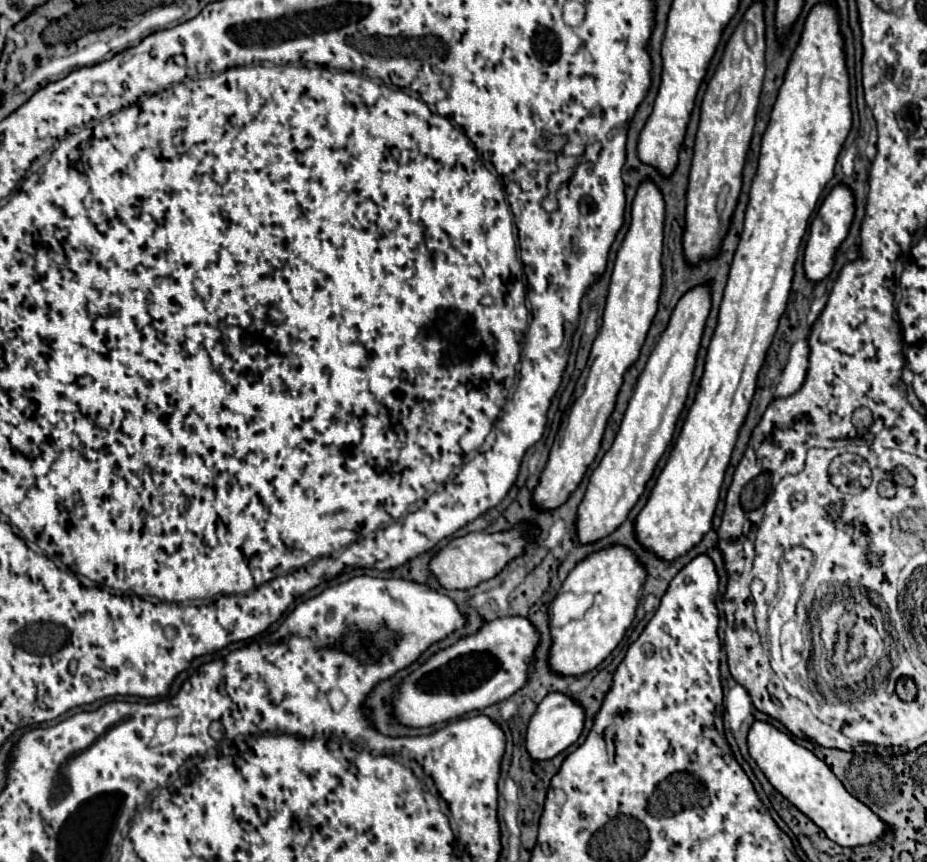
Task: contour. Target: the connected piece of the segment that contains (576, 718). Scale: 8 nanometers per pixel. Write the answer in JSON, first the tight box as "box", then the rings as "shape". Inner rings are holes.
{"box":[525,693,585,761],"shape":[[[565,693],[547,695],[539,703],[535,715],[529,721],[527,737],[525,737],[527,751],[537,761],[553,759],[553,757],[557,757],[561,751],[565,751],[569,745],[573,745],[581,737],[583,727],[585,727],[585,707],[581,703],[577,703],[573,697],[569,697]]]}

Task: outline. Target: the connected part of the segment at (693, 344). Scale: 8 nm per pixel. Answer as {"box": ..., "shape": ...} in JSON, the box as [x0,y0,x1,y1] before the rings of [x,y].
{"box":[577,287,711,543],"shape":[[[695,287],[677,303],[667,329],[663,331],[645,365],[645,371],[641,373],[641,379],[637,381],[615,443],[591,475],[587,493],[579,505],[577,537],[581,543],[597,541],[617,529],[627,519],[637,499],[643,495],[645,483],[651,479],[657,461],[673,439],[675,423],[687,399],[687,389],[693,377],[695,357],[709,309],[711,295],[707,287]]]}

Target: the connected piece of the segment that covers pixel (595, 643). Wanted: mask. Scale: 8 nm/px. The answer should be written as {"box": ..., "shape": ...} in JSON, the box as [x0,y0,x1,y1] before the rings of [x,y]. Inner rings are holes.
{"box":[549,545,645,675],"shape":[[[611,545],[607,549],[595,551],[575,565],[575,569],[563,581],[561,593],[573,591],[581,595],[589,591],[595,595],[595,603],[581,621],[571,621],[563,627],[551,629],[553,647],[549,663],[553,671],[561,671],[561,675],[583,675],[595,669],[621,643],[635,617],[645,577],[645,565],[625,545]]]}

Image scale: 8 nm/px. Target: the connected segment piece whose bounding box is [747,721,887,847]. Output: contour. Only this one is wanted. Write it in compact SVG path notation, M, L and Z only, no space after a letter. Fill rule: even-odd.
M755 721L749 729L747 745L751 757L765 773L769 783L789 803L793 803L801 813L805 813L813 823L817 823L825 831L825 835L837 845L869 845L887 831L887 825L881 819L877 819L877 815L873 815L869 807L853 799L821 759L817 759L809 749L797 745L793 739L789 739L789 735L781 733L773 725Z

